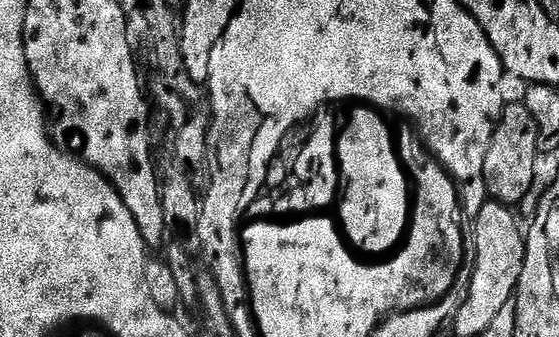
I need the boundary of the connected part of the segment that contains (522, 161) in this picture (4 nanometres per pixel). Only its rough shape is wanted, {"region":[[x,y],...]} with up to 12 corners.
{"region":[[506,106],[483,165],[489,199],[518,205],[537,175],[539,132]]}

